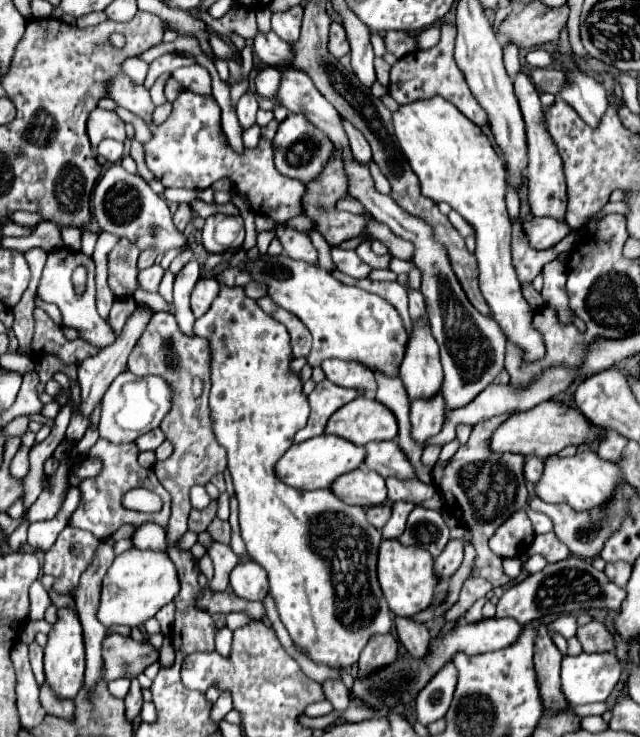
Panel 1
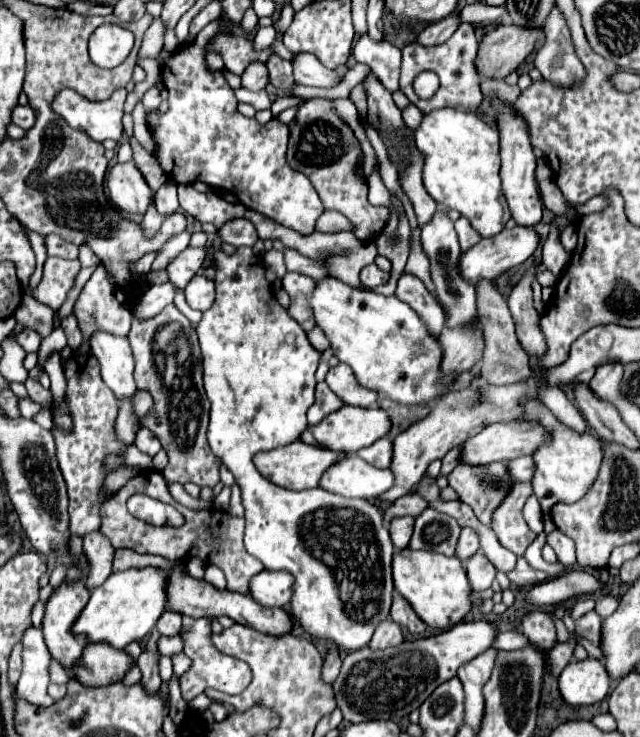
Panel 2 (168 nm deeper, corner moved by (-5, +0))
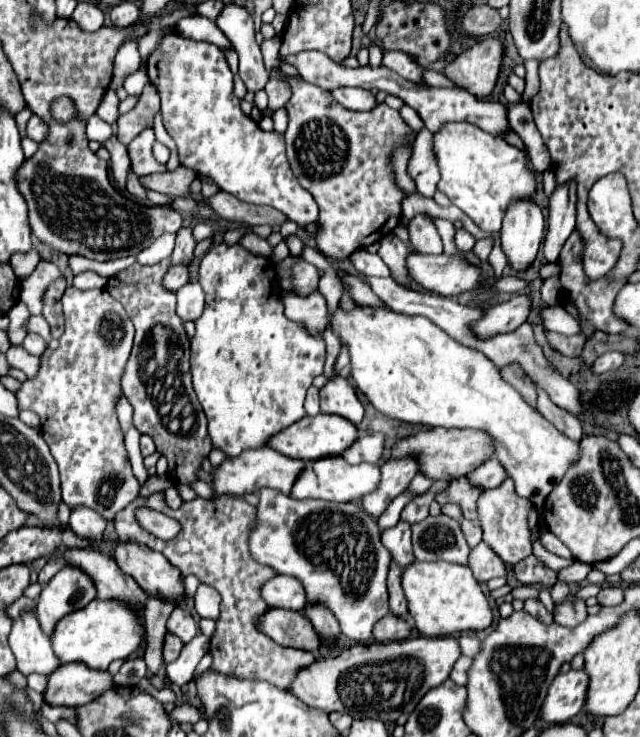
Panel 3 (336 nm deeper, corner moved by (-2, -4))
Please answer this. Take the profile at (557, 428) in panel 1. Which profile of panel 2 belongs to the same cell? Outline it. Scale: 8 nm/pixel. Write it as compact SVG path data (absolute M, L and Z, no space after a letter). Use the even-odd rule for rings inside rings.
M514 420L514 422L498 422L498 424L490 424L486 426L480 434L472 436L470 440L464 442L462 448L462 462L464 464L490 464L490 462L510 462L510 458L518 458L518 456L532 456L534 450L538 450L538 446L542 442L550 442L550 434L546 434L546 430L542 430L542 426L538 426L538 422L522 422L522 420Z

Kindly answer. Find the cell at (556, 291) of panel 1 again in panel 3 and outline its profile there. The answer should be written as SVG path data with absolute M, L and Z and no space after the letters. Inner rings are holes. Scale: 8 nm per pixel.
M575 182L557 186L549 200L549 228L543 244L543 254L547 262L557 262L563 244L575 230L575 214L577 214Z

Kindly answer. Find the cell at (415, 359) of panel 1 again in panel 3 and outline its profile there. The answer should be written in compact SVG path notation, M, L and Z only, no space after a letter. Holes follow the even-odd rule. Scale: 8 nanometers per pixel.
M391 232L391 234L387 234L385 238L379 240L377 254L391 268L391 274L393 274L393 278L399 284L405 284L409 280L409 274L405 270L405 256L407 256L407 252L409 252L407 244L395 232Z

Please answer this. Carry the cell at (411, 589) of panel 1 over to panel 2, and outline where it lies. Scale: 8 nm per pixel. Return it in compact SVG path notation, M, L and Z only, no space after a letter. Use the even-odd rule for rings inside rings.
M398 550L392 558L394 590L402 594L414 612L432 628L450 628L458 624L470 612L470 584L466 570L458 558L448 558L444 554L434 554L426 550Z

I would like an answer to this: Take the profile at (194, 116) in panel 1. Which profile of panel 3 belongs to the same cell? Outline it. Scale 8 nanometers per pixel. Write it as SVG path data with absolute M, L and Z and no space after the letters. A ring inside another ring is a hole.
M167 26L145 68L161 96L161 118L177 144L181 166L213 178L223 192L235 194L243 202L273 206L285 216L317 214L315 200L299 186L289 168L283 136L263 132L257 122L241 112L241 102L233 94L233 74L221 48L183 38L183 34L175 34L173 26Z

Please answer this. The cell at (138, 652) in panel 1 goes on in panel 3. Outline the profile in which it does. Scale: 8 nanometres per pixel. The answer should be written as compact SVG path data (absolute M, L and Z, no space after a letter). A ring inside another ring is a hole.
M79 662L63 664L49 676L43 700L49 706L83 706L111 686L113 680L103 670L89 670Z

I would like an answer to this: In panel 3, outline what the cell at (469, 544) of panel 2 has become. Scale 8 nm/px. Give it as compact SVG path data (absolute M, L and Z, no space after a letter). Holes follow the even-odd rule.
M463 520L463 522L461 522L461 528L463 528L463 534L465 534L469 546L475 548L475 546L481 542L481 536L483 536L481 524L475 522L475 520Z

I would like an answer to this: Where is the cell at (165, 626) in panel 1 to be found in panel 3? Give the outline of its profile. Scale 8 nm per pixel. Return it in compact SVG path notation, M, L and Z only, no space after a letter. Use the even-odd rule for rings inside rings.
M167 632L167 636L165 636L165 646L163 646L163 660L165 660L165 664L177 660L181 648L183 648L183 642L179 642L179 638L177 638L175 634Z

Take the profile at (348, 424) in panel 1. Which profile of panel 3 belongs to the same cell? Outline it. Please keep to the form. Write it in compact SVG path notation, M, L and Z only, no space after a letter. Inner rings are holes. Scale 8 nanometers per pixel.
M317 414L317 416L305 416L287 430L281 430L267 442L269 448L277 450L283 456L291 456L297 460L313 460L313 458L325 458L325 456L339 456L345 448L349 448L357 438L357 426L349 420L343 420L333 414Z

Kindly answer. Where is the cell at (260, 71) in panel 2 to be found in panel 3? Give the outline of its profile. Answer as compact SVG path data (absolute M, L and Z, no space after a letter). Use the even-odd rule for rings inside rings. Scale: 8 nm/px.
M227 4L217 18L217 26L233 42L239 54L239 76L247 90L263 90L269 76L263 66L259 44L255 42L255 24L249 10L241 4Z

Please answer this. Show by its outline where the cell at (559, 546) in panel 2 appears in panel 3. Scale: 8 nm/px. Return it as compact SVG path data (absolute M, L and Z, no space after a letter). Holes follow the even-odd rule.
M549 530L543 532L543 536L541 536L541 544L543 544L549 552L553 552L553 554L557 554L557 556L561 556L561 558L571 558L569 548L567 548L555 534L551 534Z

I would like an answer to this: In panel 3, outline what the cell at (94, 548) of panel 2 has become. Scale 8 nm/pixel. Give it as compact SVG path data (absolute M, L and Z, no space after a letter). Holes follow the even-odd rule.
M81 506L71 510L69 526L79 536L85 536L89 540L101 540L105 530L105 518L101 514L95 514L95 510L87 510L85 506Z

